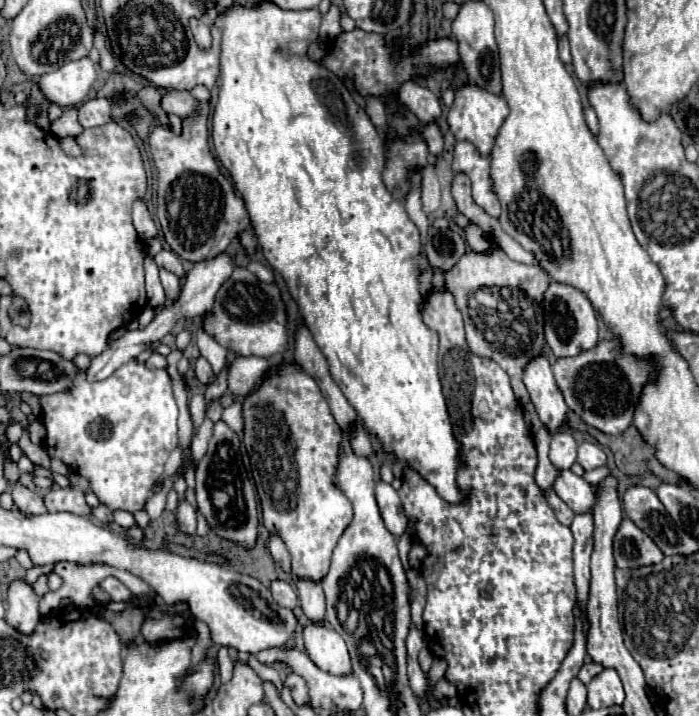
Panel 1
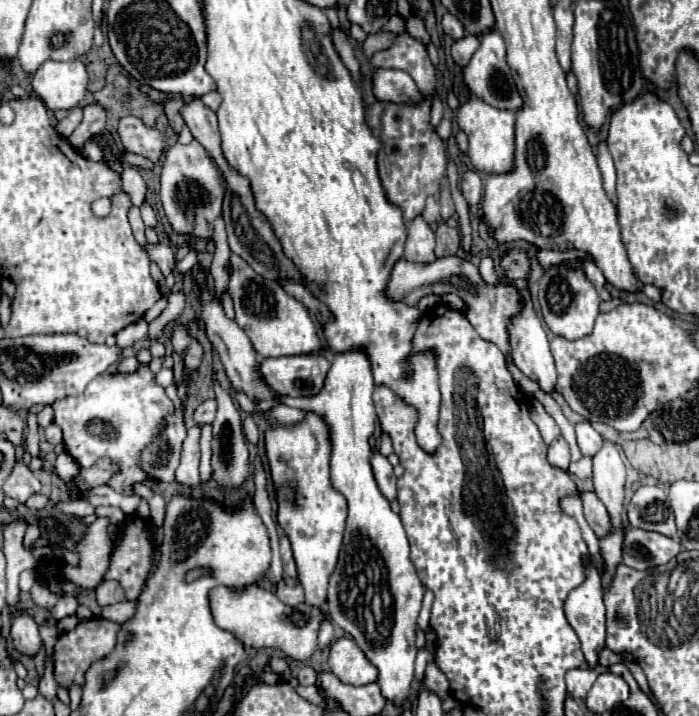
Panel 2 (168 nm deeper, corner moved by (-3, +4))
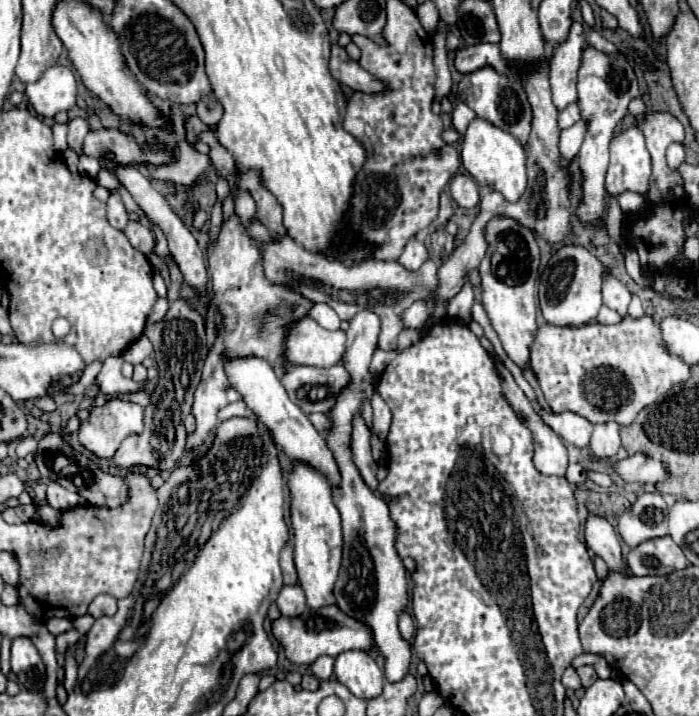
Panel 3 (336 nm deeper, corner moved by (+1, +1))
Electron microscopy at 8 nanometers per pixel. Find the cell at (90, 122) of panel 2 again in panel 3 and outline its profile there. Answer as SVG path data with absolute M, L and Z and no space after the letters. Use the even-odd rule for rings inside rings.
M71 119L69 121L69 133L67 133L67 141L69 141L69 147L75 151L75 153L81 153L81 145L83 145L83 139L85 135L89 133L89 123L87 119Z

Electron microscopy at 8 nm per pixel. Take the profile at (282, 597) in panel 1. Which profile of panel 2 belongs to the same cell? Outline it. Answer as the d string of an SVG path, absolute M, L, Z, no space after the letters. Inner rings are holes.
M283 576L283 578L279 580L275 594L277 594L277 598L279 598L281 602L285 602L287 606L297 606L297 604L301 604L301 602L305 600L305 596L303 596L303 586L299 584L299 580L289 578L289 576Z

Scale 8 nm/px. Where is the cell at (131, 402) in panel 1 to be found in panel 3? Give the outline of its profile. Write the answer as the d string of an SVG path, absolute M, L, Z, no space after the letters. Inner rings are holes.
M113 399L81 423L79 441L97 457L113 457L127 435L141 431L143 407Z

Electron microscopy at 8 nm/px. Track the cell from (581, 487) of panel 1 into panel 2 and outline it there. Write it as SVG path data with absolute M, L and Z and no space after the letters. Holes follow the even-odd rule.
M581 492L581 502L583 502L583 512L585 512L589 526L593 528L597 538L603 538L611 528L607 508L601 504L601 500L595 496L595 492Z

